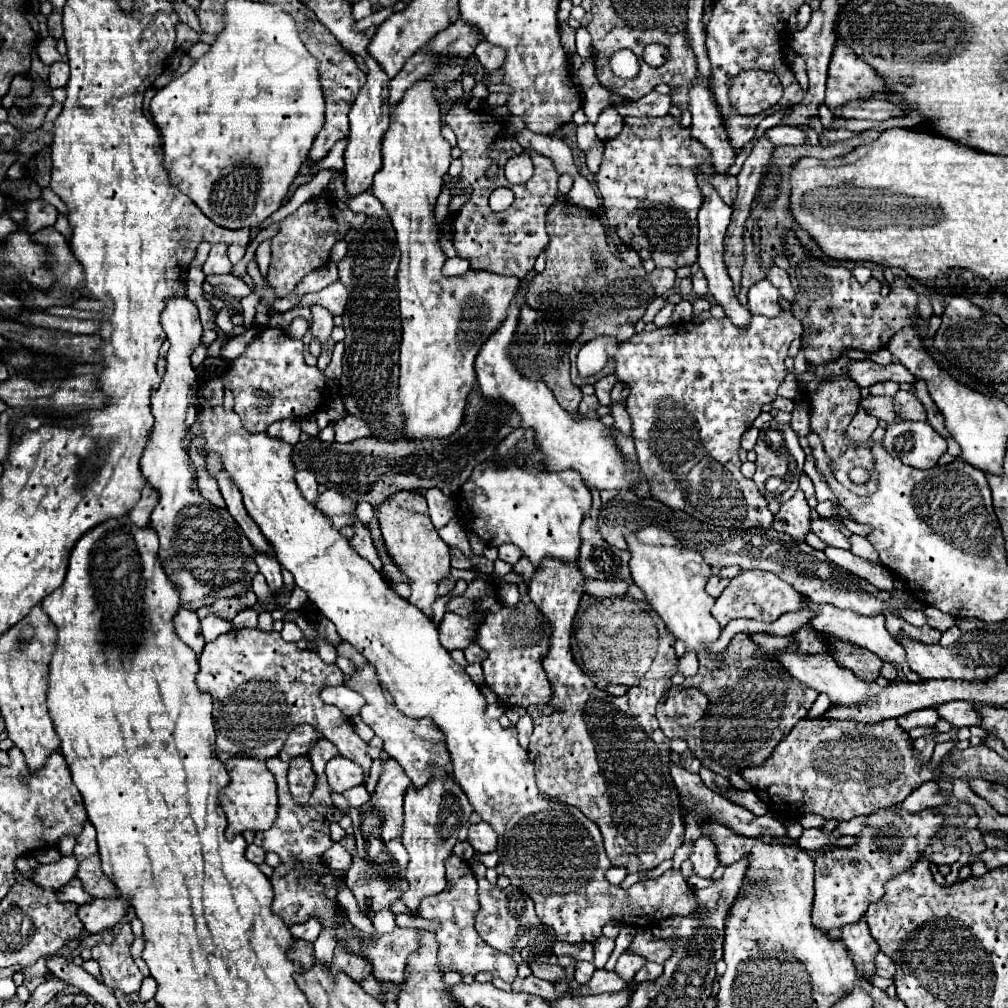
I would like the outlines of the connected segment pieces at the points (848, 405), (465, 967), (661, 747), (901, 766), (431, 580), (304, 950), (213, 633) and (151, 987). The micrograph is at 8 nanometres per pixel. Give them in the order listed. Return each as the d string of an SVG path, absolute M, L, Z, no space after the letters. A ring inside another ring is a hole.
M833 377L831 381L823 383L813 399L813 409L811 409L811 429L821 437L823 441L823 447L825 447L825 453L827 457L831 459L831 469L833 469L833 475L835 479L847 487L849 491L857 493L857 495L869 495L877 489L877 474L873 471L873 456L867 445L857 445L855 441L847 441L845 439L845 431L853 419L853 415L857 413L857 407L859 407L859 401L861 401L861 389L857 387L857 383L849 377ZM853 467L862 467L867 471L873 473L870 481L863 483L863 485L857 485L849 479L849 471Z
M451 853L445 859L445 869L447 875L455 875L455 877L447 877L445 891L423 897L419 905L419 915L423 919L439 923L435 935L439 943L437 961L441 965L441 971L457 971L461 975L477 975L481 971L487 971L493 977L501 977L503 981L511 983L511 979L517 977L517 963L509 955L503 955L501 951L489 947L475 931L475 915L479 913L479 895L477 895L477 879L469 863Z
M545 559L529 583L529 597L537 609L551 623L551 645L543 657L543 669L551 683L553 695L549 705L555 709L547 717L535 719L535 729L529 741L529 759L535 765L535 775L539 789L549 795L563 799L569 805L579 807L587 817L591 817L603 835L605 851L613 865L627 867L629 873L657 867L661 861L671 859L675 849L683 843L685 823L679 803L677 787L671 779L671 745L665 733L659 729L655 707L661 697L671 689L671 679L641 681L631 687L625 695L613 697L599 691L595 683L579 669L571 655L571 627L581 599L583 575L579 567Z
M825 717L821 719L801 719L787 739L775 747L767 763L759 767L749 767L747 771L741 771L743 779L747 779L761 801L769 805L769 809L777 815L787 813L817 813L825 819L839 819L849 821L857 815L869 815L883 807L891 807L895 803L901 803L911 791L915 791L921 783L929 781L933 777L933 769L929 765L919 765L919 761L911 753L911 737L907 731L903 731L895 719L881 721L875 725L869 723L857 723L857 721L829 721Z
M399 491L381 503L379 509L375 509L375 515L379 519L389 557L397 563L397 569L407 577L407 585L411 587L411 597L407 601L427 617L433 617L431 605L437 601L439 583L449 577L451 565L449 547L431 525L425 497L417 491Z
M295 939L295 941L293 941L293 947L287 951L287 957L307 969L307 967L311 967L311 963L313 963L313 959L315 959L311 951L313 951L313 945L311 945L311 943L307 943L307 941L303 941L303 939Z
M209 615L205 619L201 619L201 633L205 635L205 641L215 641L219 635L231 631L231 623L225 619L219 619L217 615Z
M145 977L141 983L141 989L139 989L139 999L149 1001L149 999L153 999L153 995L155 995L155 979Z

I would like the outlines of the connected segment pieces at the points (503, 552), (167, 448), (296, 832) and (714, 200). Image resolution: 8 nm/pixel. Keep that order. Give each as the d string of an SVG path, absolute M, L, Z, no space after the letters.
M501 545L499 547L499 559L505 561L505 563L517 563L521 557L521 551L515 547L515 545Z
M175 295L165 303L161 327L167 333L171 347L165 357L167 367L163 381L151 395L155 425L149 431L149 443L141 455L141 473L159 493L159 503L149 521L149 527L161 541L159 561L169 581L179 589L181 607L197 611L207 603L207 599L215 601L251 591L251 581L257 575L255 549L225 509L215 507L201 497L195 483L195 467L181 445L187 427L191 427L197 417L199 383L189 357L199 345L203 333L199 311L185 295Z
M319 739L319 743L315 743L315 747L311 747L311 751L307 753L307 757L313 765L313 771L317 775L317 781L315 781L315 789L309 797L309 803L305 803L305 805L295 803L291 797L289 783L287 783L289 765L283 763L279 757L271 757L265 761L277 781L279 809L277 809L277 819L275 819L273 827L255 833L255 845L263 847L265 851L273 851L281 857L281 865L271 875L271 885L273 885L273 893L275 893L271 911L275 915L281 915L281 919L289 927L293 923L303 923L309 915L319 915L323 927L331 927L333 915L337 913L335 911L337 909L337 899L335 899L337 879L344 880L345 872L331 871L321 863L323 851L327 851L333 844L329 827L333 821L341 819L339 809L333 805L333 801L329 797L331 789L329 789L329 783L325 777L327 759L333 759L335 755L339 755L339 751L327 739Z
M701 163L699 165L699 171L697 171L697 183L699 183L699 189L703 191L703 205L699 209L699 267L703 269L707 281L709 281L709 293L715 297L715 301L725 309L725 315L737 325L737 327L745 327L749 323L749 317L751 313L747 311L747 307L741 307L741 303L737 301L735 293L733 293L733 283L731 283L731 277L727 275L727 265L723 261L723 239L725 239L725 231L729 227L729 221L731 221L731 213L733 213L733 207L723 203L723 199L719 199L715 187L711 185L711 165L709 163Z

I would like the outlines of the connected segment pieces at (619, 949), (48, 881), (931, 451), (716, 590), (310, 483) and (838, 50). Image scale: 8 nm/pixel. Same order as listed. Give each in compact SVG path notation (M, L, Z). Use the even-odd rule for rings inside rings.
M621 925L620 932L615 939L615 948L609 957L605 969L608 971L613 971L615 968L615 964L617 963L617 960L621 953L625 952L632 940L635 937L635 928L629 925ZM631 931L634 931L634 934L631 933Z
M61 857L61 861L57 861L57 863L39 865L35 875L31 877L31 881L37 883L39 887L59 889L77 875L77 869L79 869L79 863L75 857Z
M897 421L889 425L883 445L895 459L915 469L931 469L947 451L945 439L923 421Z
M711 573L711 577L709 577L709 581L707 581L707 593L711 595L711 597L719 597L721 595L721 591L727 587L727 583L729 583L729 579L727 577L721 577L721 575L715 575L715 573Z
M297 471L295 481L297 481L297 487L301 489L303 497L309 503L315 503L315 499L317 499L317 479L315 479L315 475L309 473L309 471Z
M837 45L829 63L827 107L839 115L839 109L851 99L867 99L873 93L883 93L883 81L863 63L849 47Z

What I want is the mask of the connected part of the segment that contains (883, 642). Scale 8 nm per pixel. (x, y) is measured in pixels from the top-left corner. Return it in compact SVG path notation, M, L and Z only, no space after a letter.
M809 601L809 607L817 611L815 617L811 619L811 625L813 625L815 629L827 631L827 633L831 633L831 635L837 637L837 639L847 639L849 643L855 643L855 645L859 645L859 647L863 647L863 649L867 649L867 651L873 651L873 653L879 655L883 661L891 661L891 663L899 665L899 667L903 669L903 673L905 673L905 679L911 681L911 683L919 683L919 681L921 681L921 679L919 679L919 673L915 673L915 671L909 667L907 657L905 657L905 651L903 651L903 645L901 645L899 641L895 641L895 639L891 637L891 633L885 629L885 617L883 617L883 615L863 617L863 615L855 615L855 613L849 611L849 609L843 611L843 609L837 609L837 607L833 607L833 605L815 605L815 603L811 603L811 601Z

